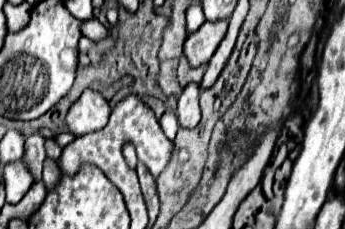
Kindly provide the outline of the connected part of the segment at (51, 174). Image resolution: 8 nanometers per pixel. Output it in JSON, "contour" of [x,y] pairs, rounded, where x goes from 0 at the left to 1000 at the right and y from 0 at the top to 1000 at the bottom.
{"contour":[[[142,699],[142,716],[136,716],[130,734],[125,734],[125,795],[130,795],[130,812],[136,812],[136,830],[159,812],[159,795],[171,786],[171,769],[177,769],[177,751],[171,751],[171,734],[165,734],[165,716],[159,716],[154,699]]]}

